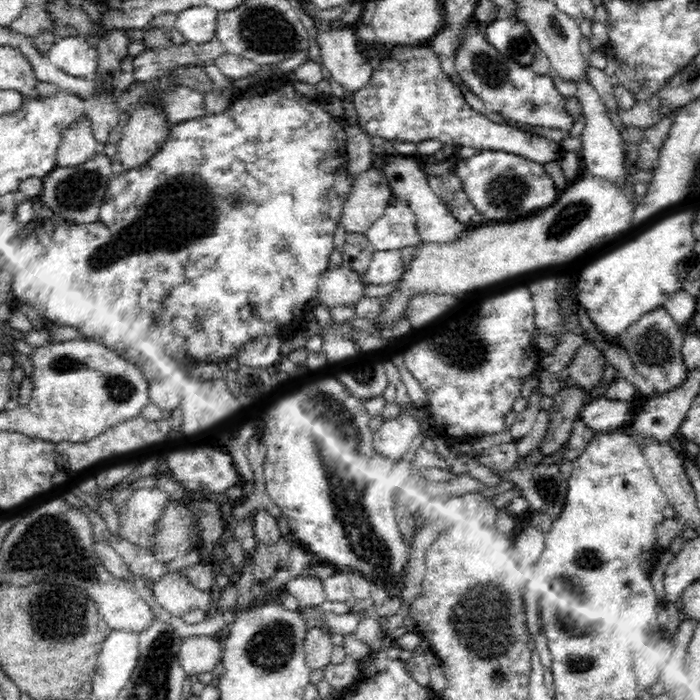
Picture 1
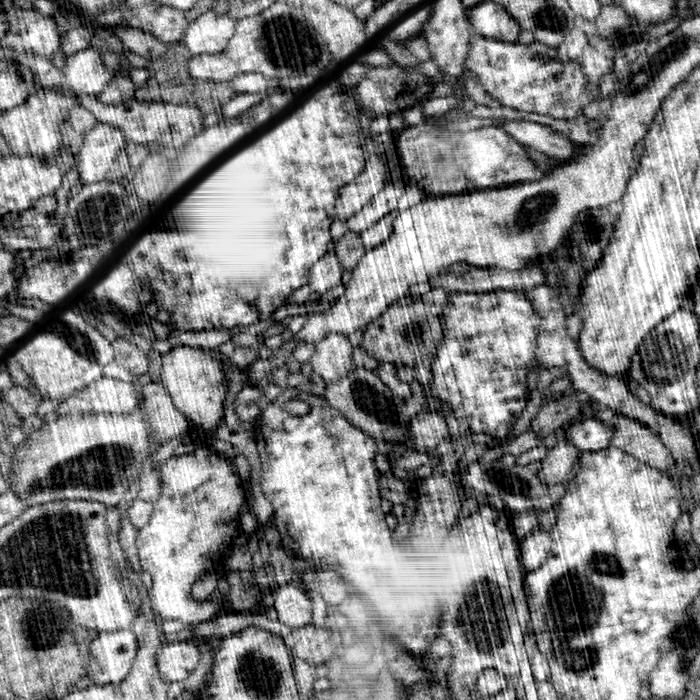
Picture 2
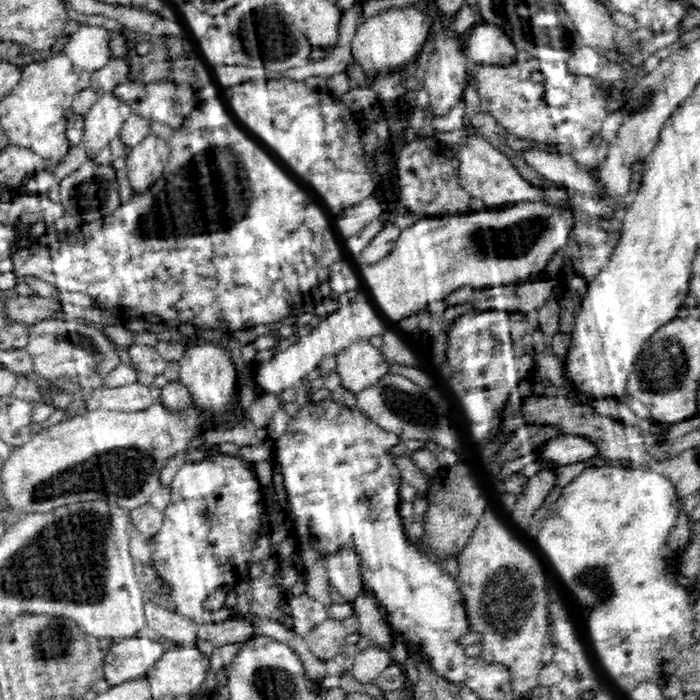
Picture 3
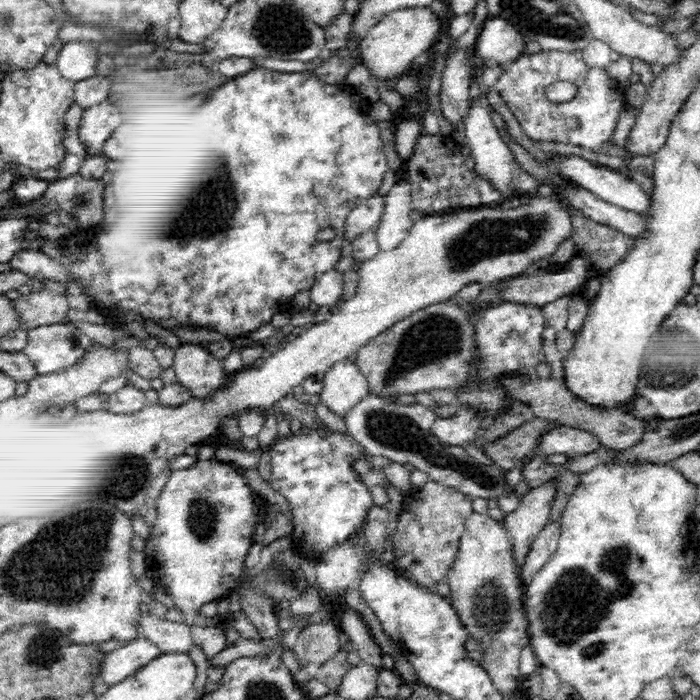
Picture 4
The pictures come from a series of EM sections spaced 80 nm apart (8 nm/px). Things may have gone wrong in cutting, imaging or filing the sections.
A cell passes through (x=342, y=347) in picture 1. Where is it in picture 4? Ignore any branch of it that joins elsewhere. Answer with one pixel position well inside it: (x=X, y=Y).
(x=345, y=385)

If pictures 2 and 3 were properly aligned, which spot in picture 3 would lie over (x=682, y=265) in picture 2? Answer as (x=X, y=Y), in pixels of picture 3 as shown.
(x=678, y=279)

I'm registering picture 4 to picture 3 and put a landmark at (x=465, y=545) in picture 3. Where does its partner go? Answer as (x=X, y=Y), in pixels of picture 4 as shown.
(x=446, y=558)

